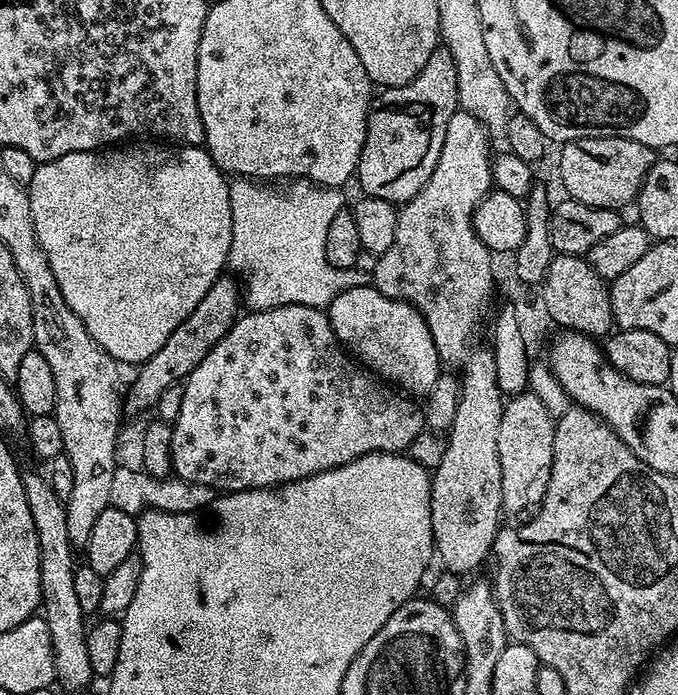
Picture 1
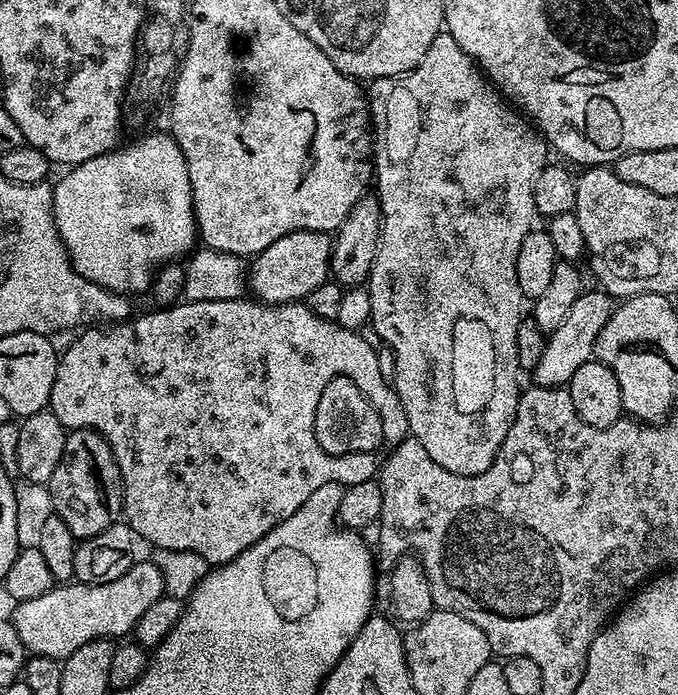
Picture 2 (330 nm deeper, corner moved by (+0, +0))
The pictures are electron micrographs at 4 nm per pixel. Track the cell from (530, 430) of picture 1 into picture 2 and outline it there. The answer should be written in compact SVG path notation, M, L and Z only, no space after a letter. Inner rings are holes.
M603 290L595 291L581 291L578 302L574 302L574 306L570 306L570 314L566 314L566 322L562 322L562 326L558 326L558 330L547 333L542 358L539 359L534 369L535 383L539 387L559 388L567 385L574 370L578 370L578 366L582 366L582 362L593 359L598 334L602 334L602 326L606 326L614 307L613 297Z

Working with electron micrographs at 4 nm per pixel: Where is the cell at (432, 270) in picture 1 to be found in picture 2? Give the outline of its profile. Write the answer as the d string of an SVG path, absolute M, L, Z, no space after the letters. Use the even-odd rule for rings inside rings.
M446 30L441 31L434 42L430 42L426 58L422 58L422 62L418 62L414 70L403 72L401 76L387 76L371 81L367 85L366 95L370 115L378 129L374 136L374 192L380 202L380 241L366 281L372 311L370 322L381 341L392 347L392 356L396 359L394 387L402 402L402 410L406 410L411 439L422 442L422 446L426 446L426 454L430 454L430 458L434 458L438 466L446 466L446 470L454 474L482 474L482 470L490 470L510 430L520 401L522 369L519 366L516 341L522 319L522 297L518 286L518 250L522 247L522 238L533 231L532 220L537 219L534 178L538 178L544 165L549 163L550 145L501 95L496 85L484 75L480 65L470 54L466 54L466 50L462 50L462 46L458 46L458 42L454 42L454 38Z

